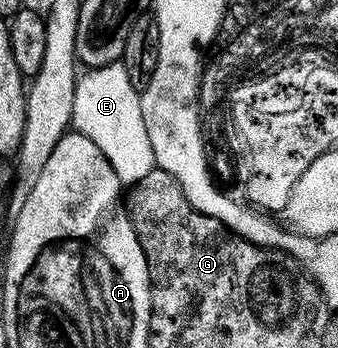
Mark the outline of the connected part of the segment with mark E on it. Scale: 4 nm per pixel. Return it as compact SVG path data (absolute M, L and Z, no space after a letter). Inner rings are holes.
M122 62L89 68L77 79L71 127L90 138L90 142L106 154L121 185L137 184L156 167L154 146L150 146L146 122L142 122L140 92L130 82L130 74L126 74L126 66Z

